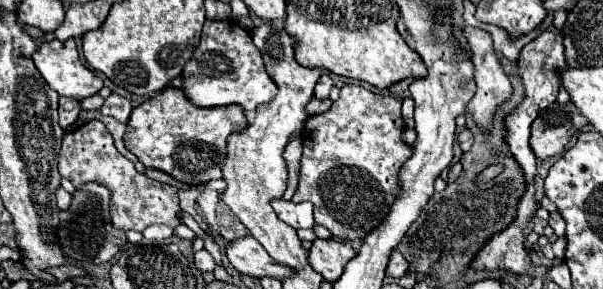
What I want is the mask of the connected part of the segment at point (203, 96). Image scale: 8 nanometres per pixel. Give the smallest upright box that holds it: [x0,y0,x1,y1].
[183,20,277,116]

